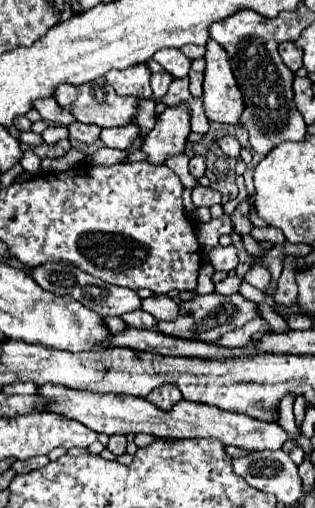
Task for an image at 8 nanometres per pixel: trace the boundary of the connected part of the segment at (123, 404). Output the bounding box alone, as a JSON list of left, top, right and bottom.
[38,385,288,451]

